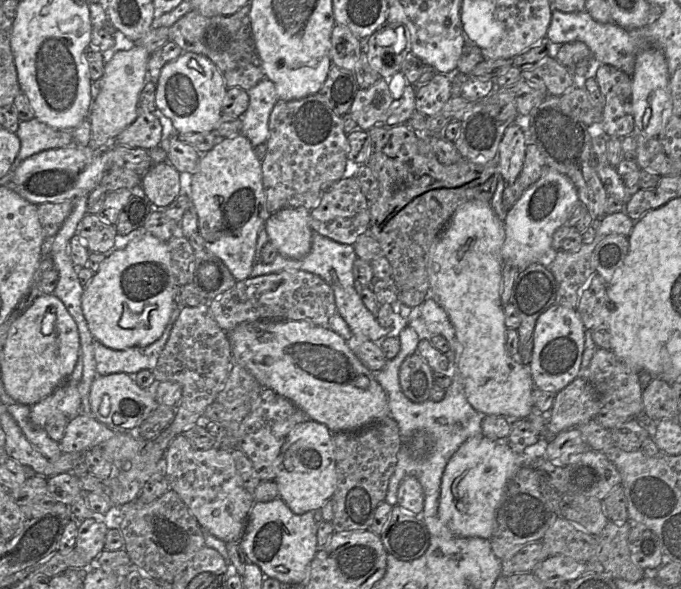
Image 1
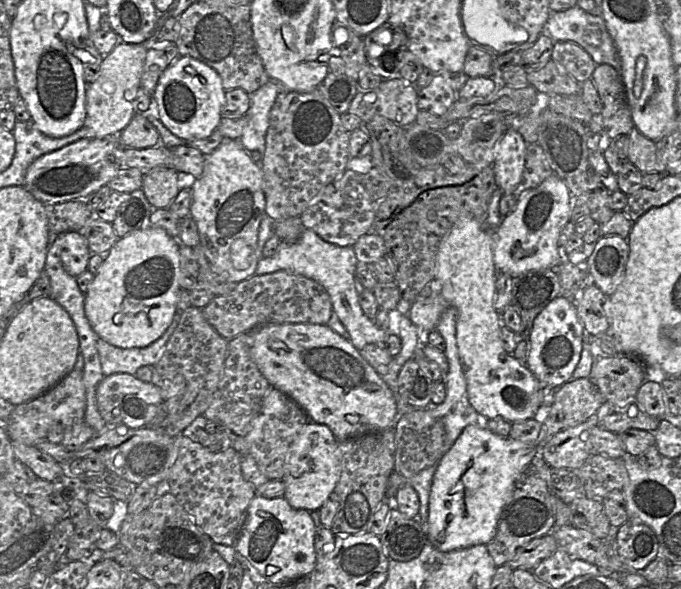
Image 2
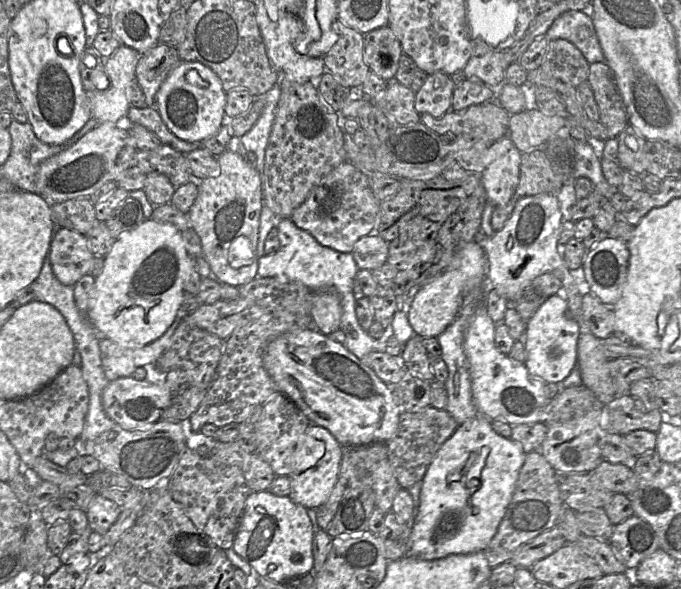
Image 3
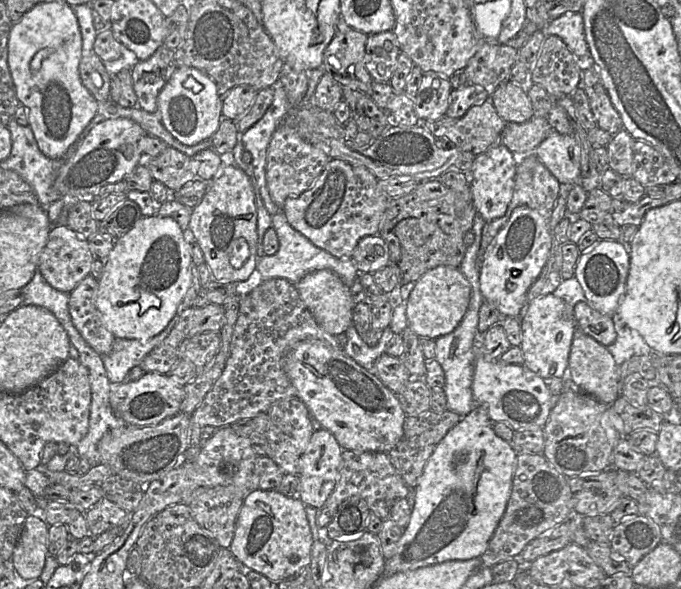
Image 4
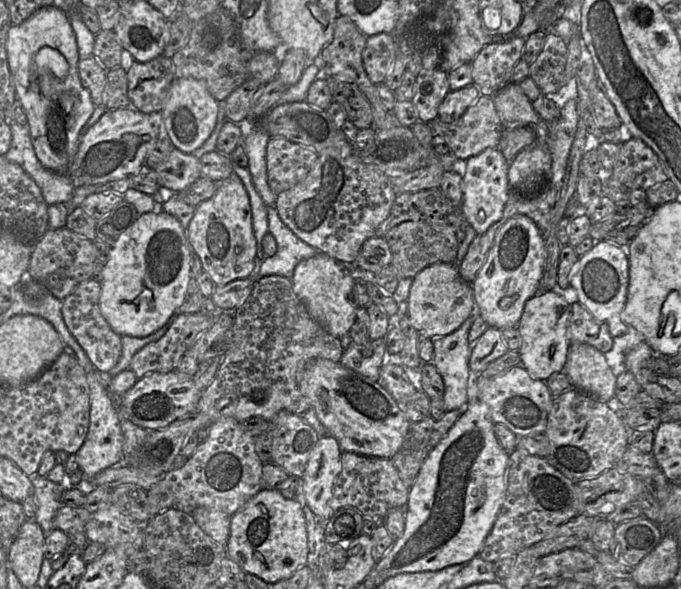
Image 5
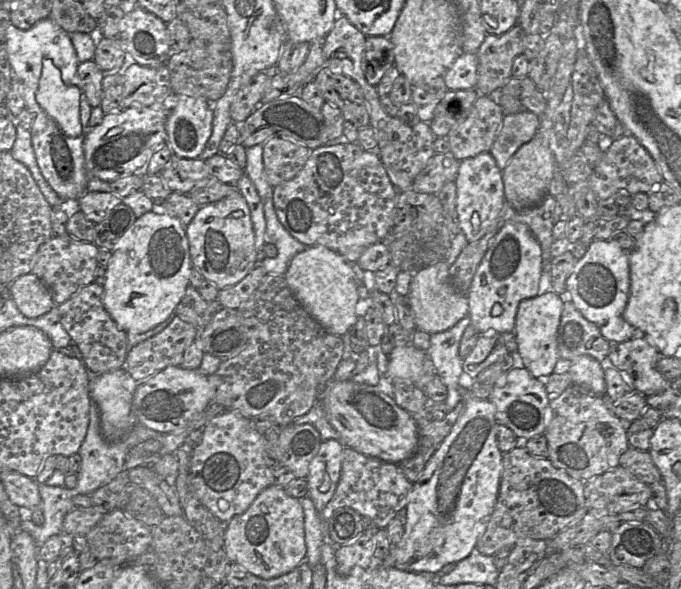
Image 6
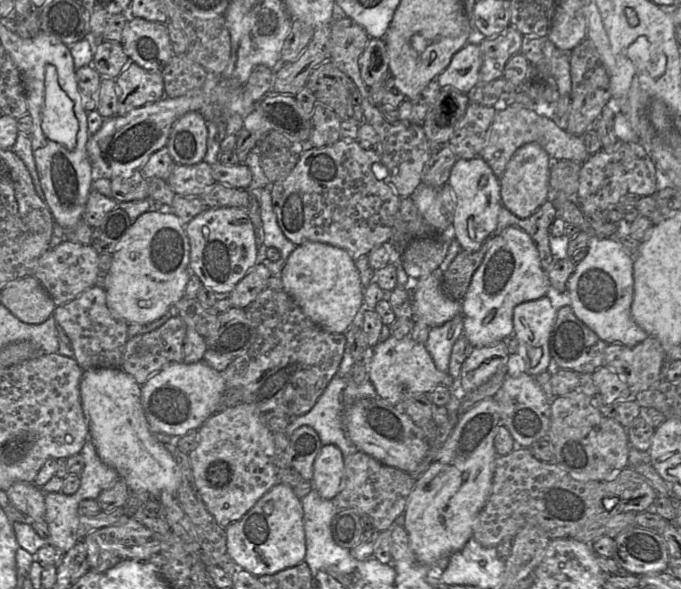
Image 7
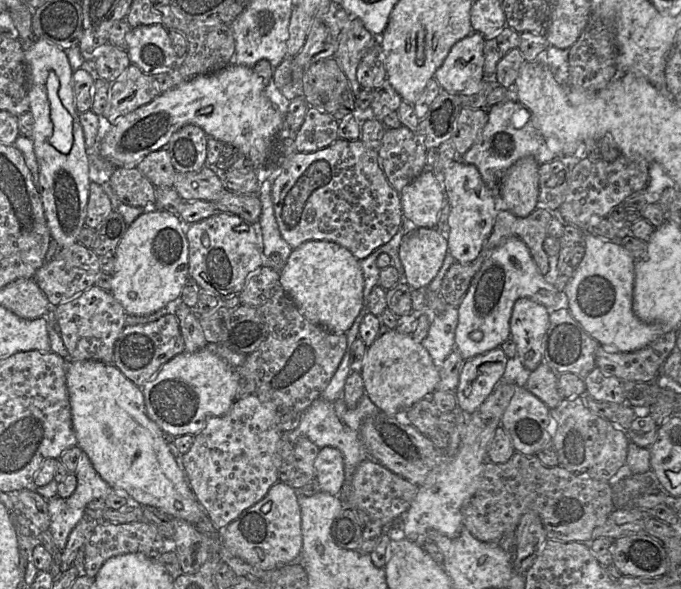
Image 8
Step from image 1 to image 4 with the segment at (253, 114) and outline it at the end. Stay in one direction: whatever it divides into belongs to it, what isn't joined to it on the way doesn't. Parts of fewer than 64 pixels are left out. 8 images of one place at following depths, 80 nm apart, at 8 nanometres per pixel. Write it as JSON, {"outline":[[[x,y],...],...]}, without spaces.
{"outline":[[[277,82],[274,85],[273,101],[265,114],[252,127],[241,134],[244,148],[252,155],[251,164],[254,168],[254,184],[262,201],[272,216],[279,211],[273,202],[266,182],[267,150],[273,133],[290,108],[284,88]]]}

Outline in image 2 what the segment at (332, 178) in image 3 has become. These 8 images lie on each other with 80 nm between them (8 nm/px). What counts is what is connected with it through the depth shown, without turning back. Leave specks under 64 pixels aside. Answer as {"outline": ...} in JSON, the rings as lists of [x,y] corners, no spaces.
{"outline":[[[346,169],[339,178],[318,193],[299,218],[305,228],[314,231],[323,240],[340,247],[352,247],[371,227],[376,204],[362,184],[362,175]]]}

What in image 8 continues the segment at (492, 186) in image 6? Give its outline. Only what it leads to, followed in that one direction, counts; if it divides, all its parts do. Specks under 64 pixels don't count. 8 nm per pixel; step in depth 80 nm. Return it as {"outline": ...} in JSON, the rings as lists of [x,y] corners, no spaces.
{"outline":[[[452,160],[442,173],[444,194],[450,205],[449,230],[446,235],[448,252],[456,262],[467,264],[479,255],[484,242],[492,232],[499,210],[505,209],[485,185],[478,169],[462,160]]]}

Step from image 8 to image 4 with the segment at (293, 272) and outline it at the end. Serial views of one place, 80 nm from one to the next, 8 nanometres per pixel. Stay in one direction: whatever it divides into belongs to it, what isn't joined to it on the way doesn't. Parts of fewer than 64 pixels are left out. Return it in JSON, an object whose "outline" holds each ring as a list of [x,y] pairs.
{"outline":[[[330,270],[305,275],[295,284],[303,303],[317,324],[337,336],[353,324],[353,299],[350,288]]]}

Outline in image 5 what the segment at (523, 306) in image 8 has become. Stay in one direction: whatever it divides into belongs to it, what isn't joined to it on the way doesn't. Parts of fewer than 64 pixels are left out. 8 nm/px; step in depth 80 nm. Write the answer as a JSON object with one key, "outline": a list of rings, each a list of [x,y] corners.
{"outline":[[[538,292],[524,305],[517,324],[521,344],[518,349],[521,365],[532,379],[545,381],[553,373],[562,372],[567,360],[570,343],[566,337],[570,318],[570,305],[556,292]]]}

